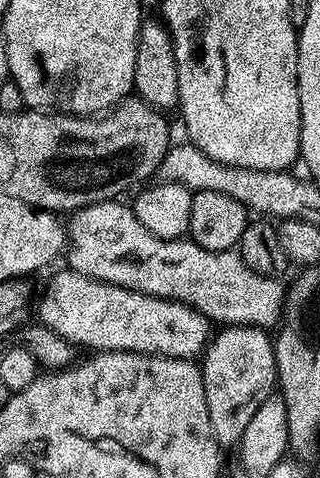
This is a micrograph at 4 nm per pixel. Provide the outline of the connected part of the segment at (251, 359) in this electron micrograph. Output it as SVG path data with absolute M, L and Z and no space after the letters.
M230 325L221 328L208 342L199 366L206 391L206 411L210 411L210 427L214 431L216 441L222 447L239 446L242 431L246 431L254 411L258 411L258 407L262 407L262 403L267 397L273 396L278 385L276 347L273 338L265 330L258 329L254 325Z

